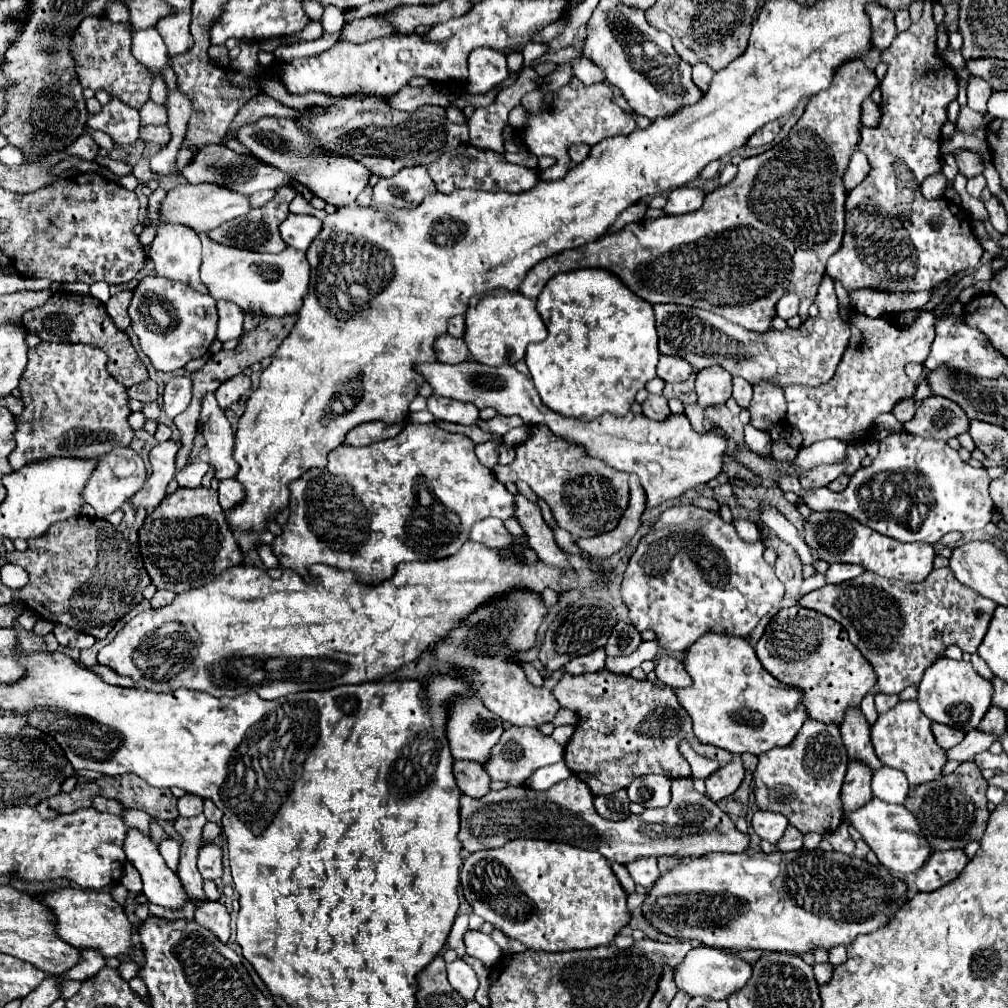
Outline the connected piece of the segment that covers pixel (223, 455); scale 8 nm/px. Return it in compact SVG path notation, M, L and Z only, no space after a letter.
M208 394L202 400L198 434L202 434L206 440L208 464L214 468L214 478L216 480L234 478L238 472L238 464L230 456L234 446L234 432L224 410L218 406L214 394Z

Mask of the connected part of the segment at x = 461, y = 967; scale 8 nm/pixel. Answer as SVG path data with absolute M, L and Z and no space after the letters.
M460 958L448 964L448 982L466 1000L472 1000L474 994L476 994L476 990L478 990L478 978L476 978L474 970L466 962L462 962Z

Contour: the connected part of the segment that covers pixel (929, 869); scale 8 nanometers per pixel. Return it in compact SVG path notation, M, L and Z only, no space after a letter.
M946 850L946 852L934 852L930 860L916 872L914 886L922 892L938 890L940 886L952 882L958 878L958 874L966 868L970 858L964 850Z

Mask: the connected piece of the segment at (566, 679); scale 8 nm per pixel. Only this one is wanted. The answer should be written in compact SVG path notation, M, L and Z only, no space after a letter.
M600 670L594 674L564 674L554 688L560 706L576 710L578 724L564 748L566 766L574 776L586 782L594 796L628 788L634 778L662 774L668 778L690 776L690 764L678 746L686 740L692 750L704 758L726 764L732 754L702 746L692 732L692 720L678 704L674 690L658 680L634 680L628 674Z

